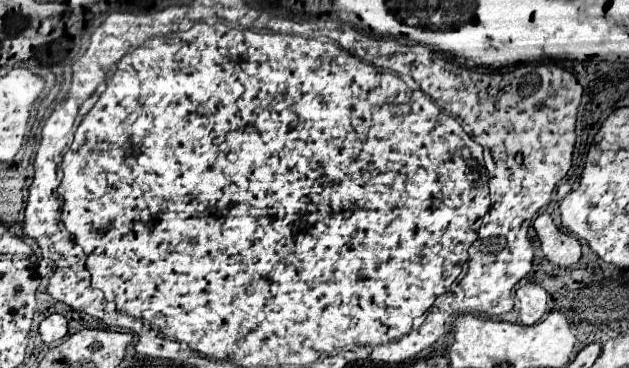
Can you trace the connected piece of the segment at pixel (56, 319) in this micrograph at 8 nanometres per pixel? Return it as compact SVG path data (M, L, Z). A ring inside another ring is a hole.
M63 314L47 316L39 326L39 334L45 344L53 344L53 342L63 340L67 336L67 318Z

